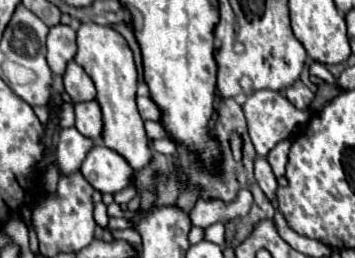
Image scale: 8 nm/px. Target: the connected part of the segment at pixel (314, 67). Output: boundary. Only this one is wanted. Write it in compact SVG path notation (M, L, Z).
M312 62L309 68L310 75L319 77L328 84L336 84L337 79L330 73L326 66L318 62Z

